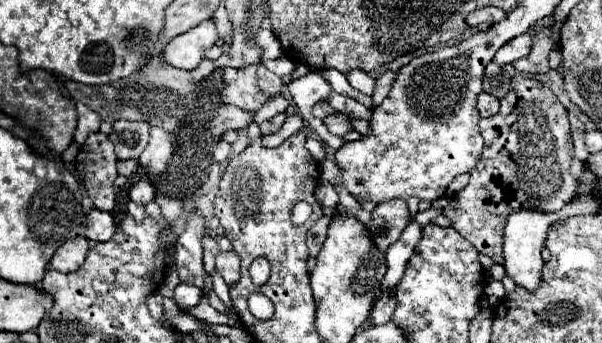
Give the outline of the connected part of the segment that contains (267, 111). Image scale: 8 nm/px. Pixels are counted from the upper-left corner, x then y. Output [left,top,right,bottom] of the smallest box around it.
[255,95,289,123]

